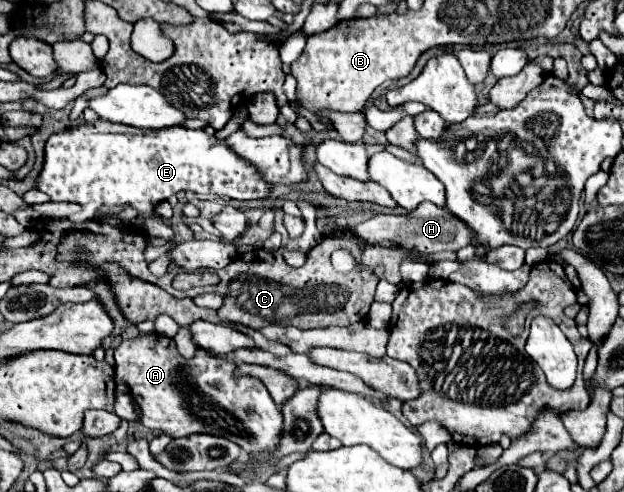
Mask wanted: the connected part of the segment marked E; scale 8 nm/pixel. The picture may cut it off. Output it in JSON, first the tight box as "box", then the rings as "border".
{"box":[37,119,271,223],"border":[[[97,119],[93,123],[69,125],[63,131],[53,133],[45,145],[45,165],[37,179],[39,191],[47,193],[53,201],[73,201],[85,207],[85,219],[93,219],[95,211],[101,207],[123,207],[131,205],[139,211],[137,221],[143,223],[147,217],[159,217],[155,205],[169,199],[179,191],[195,193],[215,193],[221,197],[237,201],[267,199],[271,185],[261,177],[255,165],[239,157],[225,139],[207,135],[205,131],[195,129],[137,129],[131,125],[119,125],[111,121]]]}

